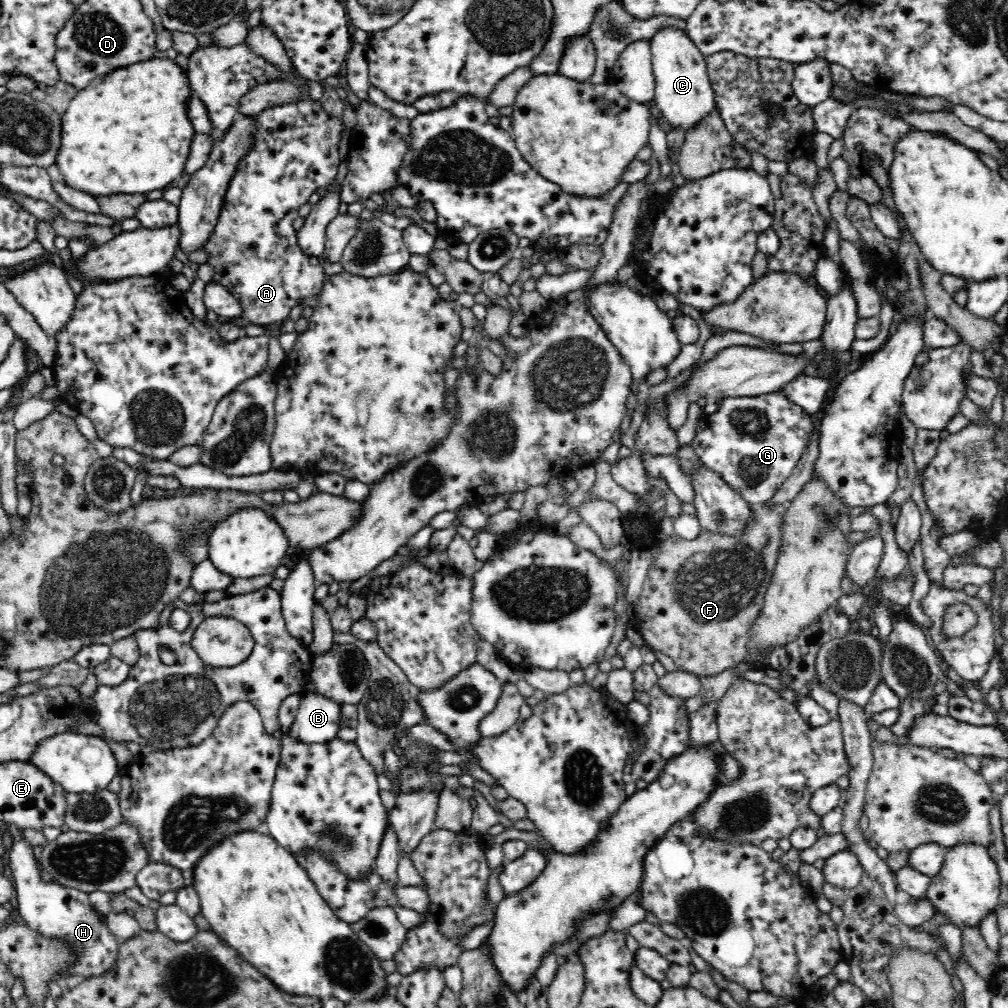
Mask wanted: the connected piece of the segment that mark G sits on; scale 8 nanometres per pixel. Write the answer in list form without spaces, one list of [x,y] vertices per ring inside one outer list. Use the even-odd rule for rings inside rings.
[[[784,393],[754,395],[751,397],[721,398],[718,411],[704,415],[697,424],[696,436],[691,447],[704,466],[720,475],[732,490],[751,504],[767,502],[778,492],[778,489],[792,474],[794,466],[808,444],[808,436],[814,430],[812,415],[808,415],[802,407],[788,401]]]

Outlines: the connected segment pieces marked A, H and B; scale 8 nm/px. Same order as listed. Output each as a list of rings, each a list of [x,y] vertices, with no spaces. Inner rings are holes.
[[[306,93],[298,100],[266,106],[248,117],[254,121],[254,144],[250,144],[250,150],[246,150],[236,164],[217,224],[204,249],[208,252],[207,263],[214,266],[213,280],[223,284],[238,299],[241,316],[254,325],[275,327],[288,320],[298,298],[310,298],[322,290],[322,260],[303,254],[292,222],[312,194],[322,187],[329,188],[335,182],[342,162],[338,144],[344,125],[340,116],[323,109],[320,98],[312,99]]]
[[[8,826],[13,845],[5,858],[9,861],[15,886],[18,908],[15,912],[24,925],[51,942],[62,942],[70,951],[72,962],[56,972],[57,978],[83,978],[83,980],[106,976],[116,968],[121,942],[107,927],[100,913],[90,904],[89,896],[80,890],[63,887],[58,883],[42,882],[38,859],[32,853],[32,845],[22,839],[18,827]]]
[[[304,691],[295,714],[294,723],[288,728],[296,741],[326,743],[336,739],[341,726],[342,706],[318,692]]]

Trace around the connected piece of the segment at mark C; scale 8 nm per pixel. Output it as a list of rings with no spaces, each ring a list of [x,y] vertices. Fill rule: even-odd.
[[[666,27],[650,40],[653,73],[655,76],[655,98],[653,102],[660,115],[673,129],[682,129],[686,134],[714,109],[714,91],[706,73],[706,61],[700,49],[694,45],[686,31]]]

